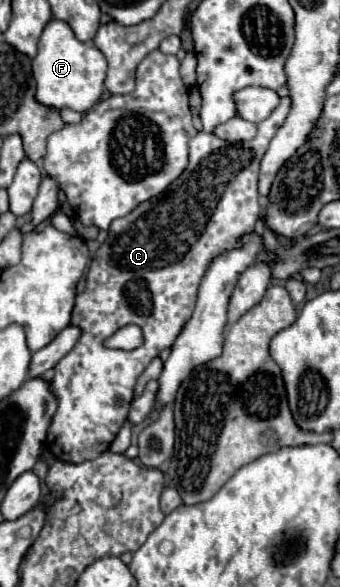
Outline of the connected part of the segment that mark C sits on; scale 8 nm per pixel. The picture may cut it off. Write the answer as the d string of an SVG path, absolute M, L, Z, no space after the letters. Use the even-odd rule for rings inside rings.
M281 98L281 104L273 110L273 114L257 126L257 136L249 142L227 142L217 138L215 134L199 132L189 142L189 166L185 172L159 196L149 202L141 202L133 212L125 218L113 220L109 226L107 240L99 246L89 272L87 272L87 288L75 300L71 322L83 330L79 342L73 350L61 358L55 366L53 392L59 396L59 406L53 416L53 422L47 432L47 448L55 458L71 464L81 464L85 460L93 460L99 454L107 452L111 442L115 440L119 428L127 420L127 412L133 400L133 390L139 374L147 368L147 364L161 354L161 350L169 348L175 338L181 334L185 322L191 318L199 282L209 266L209 262L231 248L239 248L239 238L249 234L259 220L259 194L257 194L257 174L259 162L279 130L285 122L287 112L291 108L291 98ZM127 324L137 324L143 328L145 344L133 352L125 350L109 350L103 342L115 334L119 328ZM115 396L123 398L121 406L115 406Z

